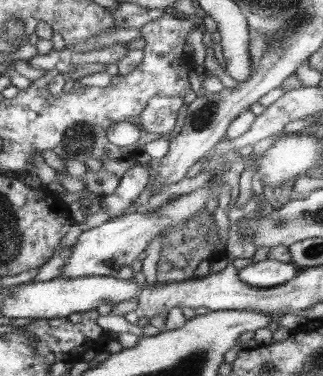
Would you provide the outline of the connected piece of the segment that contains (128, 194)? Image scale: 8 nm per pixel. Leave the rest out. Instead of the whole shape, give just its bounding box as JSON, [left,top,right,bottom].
[101,163,150,217]

